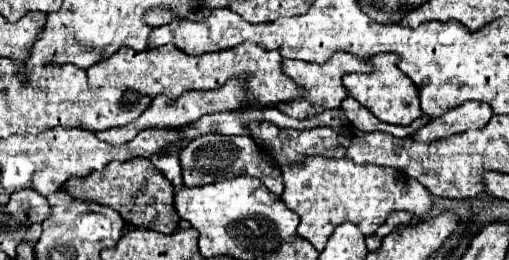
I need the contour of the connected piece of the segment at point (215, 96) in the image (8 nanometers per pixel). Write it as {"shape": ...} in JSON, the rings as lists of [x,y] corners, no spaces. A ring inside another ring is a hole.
{"shape":[[[231,79],[231,83],[225,83],[223,87],[215,89],[215,91],[187,91],[183,95],[179,95],[177,99],[169,99],[165,95],[157,95],[151,105],[145,109],[143,115],[139,115],[133,123],[125,125],[125,127],[113,127],[113,129],[107,129],[107,131],[97,131],[95,137],[101,139],[101,141],[107,141],[107,143],[127,143],[131,141],[139,131],[143,129],[153,129],[153,127],[161,127],[161,129],[169,129],[169,127],[183,127],[183,125],[189,125],[193,121],[197,121],[201,115],[207,115],[207,113],[217,113],[217,111],[235,111],[239,107],[243,107],[247,103],[247,99],[243,99],[245,91],[243,91],[243,83],[239,83],[239,79]]]}

